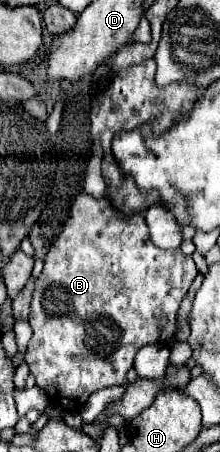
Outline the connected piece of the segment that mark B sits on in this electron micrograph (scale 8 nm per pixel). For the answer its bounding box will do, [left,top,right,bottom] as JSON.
[25,191,197,411]

